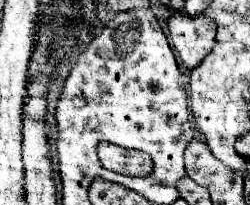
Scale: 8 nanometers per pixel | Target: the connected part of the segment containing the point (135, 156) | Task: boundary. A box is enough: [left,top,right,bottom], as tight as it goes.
[98,143,152,177]

